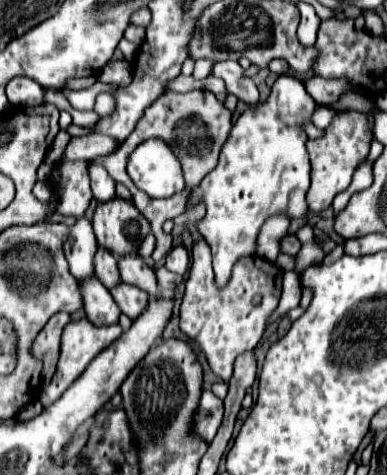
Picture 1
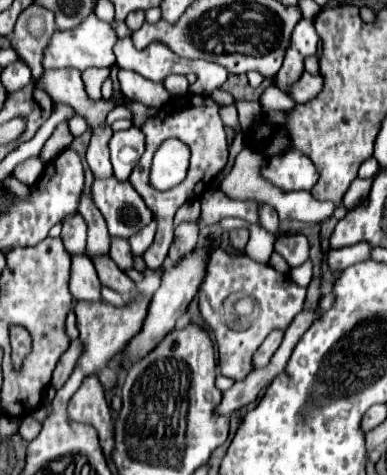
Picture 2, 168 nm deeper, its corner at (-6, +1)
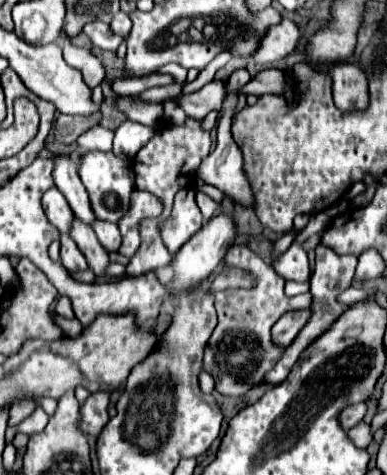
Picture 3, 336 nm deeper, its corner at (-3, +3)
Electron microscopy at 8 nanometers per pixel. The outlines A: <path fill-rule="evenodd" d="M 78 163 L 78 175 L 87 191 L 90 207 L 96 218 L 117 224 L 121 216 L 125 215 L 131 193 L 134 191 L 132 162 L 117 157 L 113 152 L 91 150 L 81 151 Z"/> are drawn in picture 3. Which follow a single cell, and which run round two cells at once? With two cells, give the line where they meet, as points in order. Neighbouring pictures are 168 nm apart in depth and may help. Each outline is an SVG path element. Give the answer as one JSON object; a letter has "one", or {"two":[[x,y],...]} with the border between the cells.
{"A":"one"}

